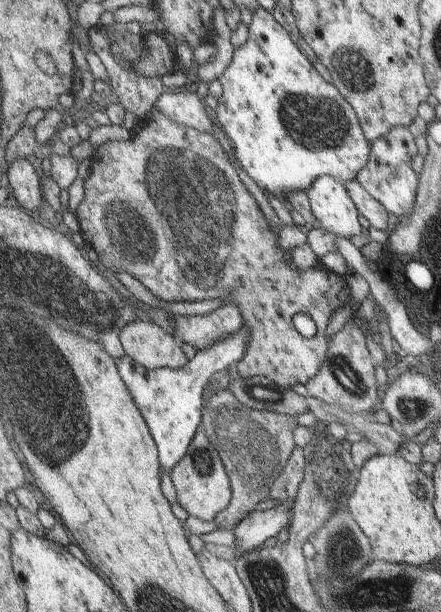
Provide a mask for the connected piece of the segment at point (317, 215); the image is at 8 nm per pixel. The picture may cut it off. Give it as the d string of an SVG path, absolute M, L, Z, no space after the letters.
M325 175L305 193L315 222L329 235L348 239L364 230L365 225L347 195L345 183Z

